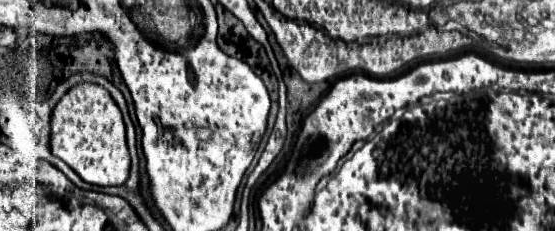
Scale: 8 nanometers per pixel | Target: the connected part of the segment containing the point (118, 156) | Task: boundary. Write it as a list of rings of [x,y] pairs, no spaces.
[[[79,83],[63,95],[51,117],[51,153],[63,159],[87,183],[99,187],[125,183],[129,175],[125,123],[119,107],[103,87]]]

